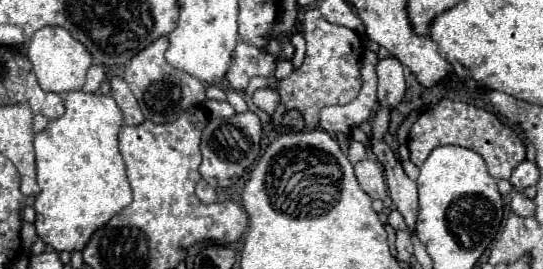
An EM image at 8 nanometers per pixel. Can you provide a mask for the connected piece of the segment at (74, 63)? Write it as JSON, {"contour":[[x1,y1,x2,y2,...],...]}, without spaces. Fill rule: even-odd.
{"contour":[[45,26,37,30,27,42,27,58,33,64,33,72,41,88,45,92,57,92,57,94,81,90,85,84,85,74,91,66,89,50,61,26]]}

